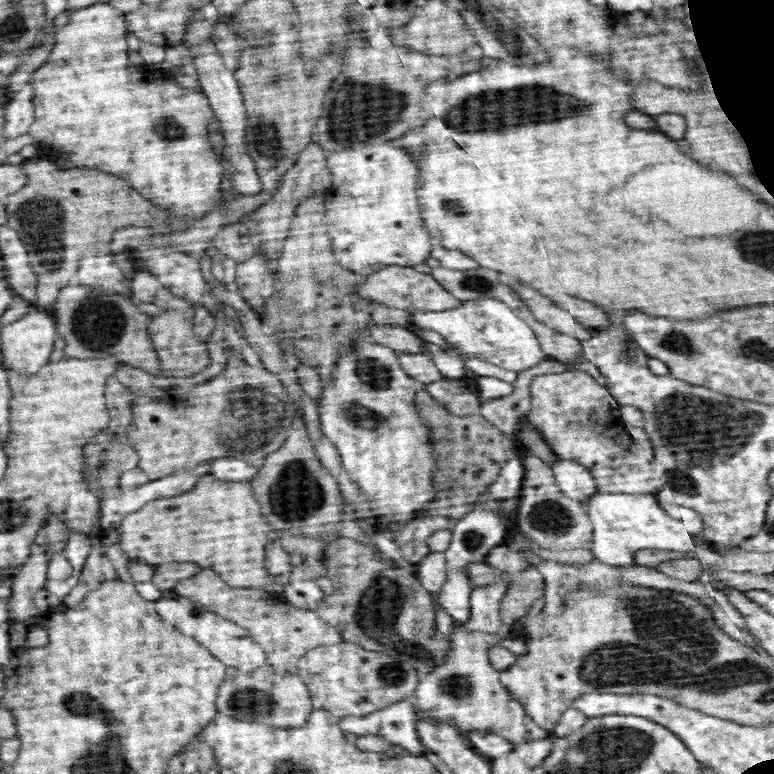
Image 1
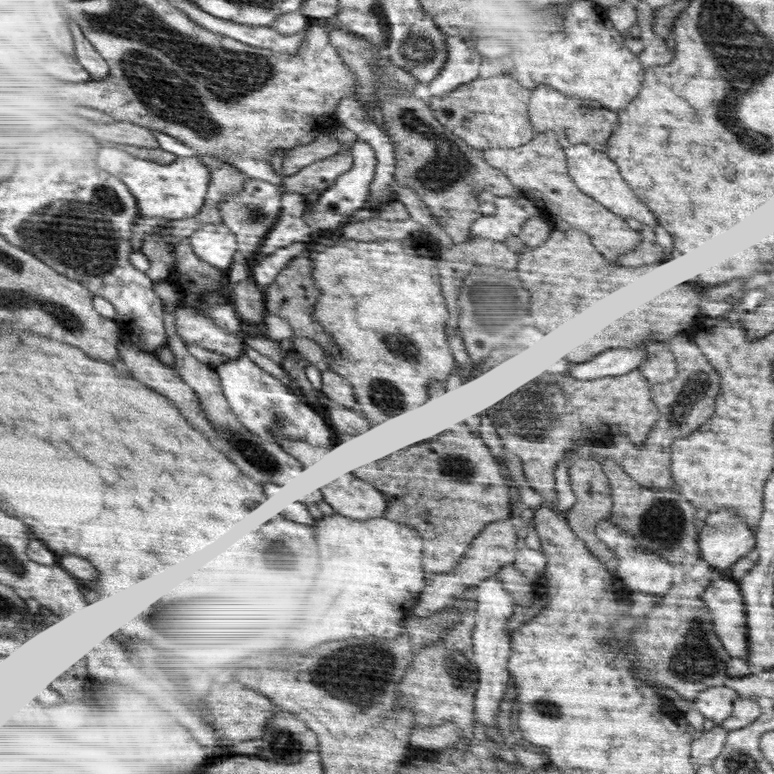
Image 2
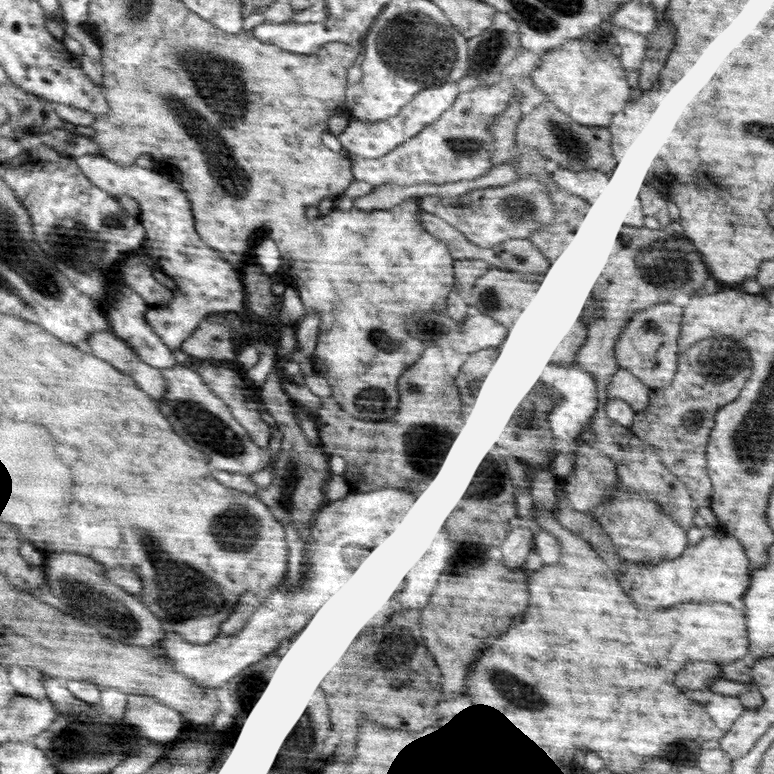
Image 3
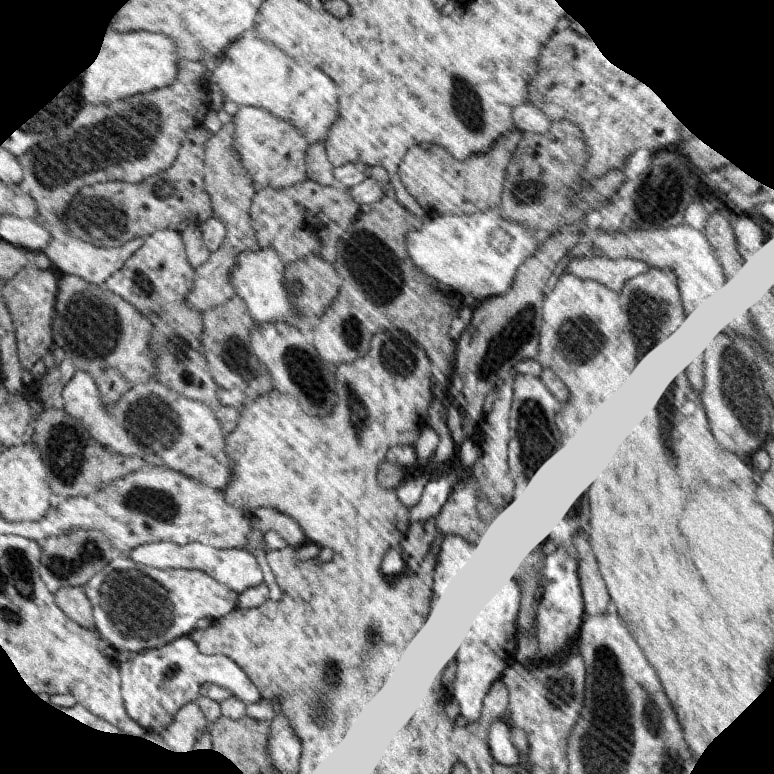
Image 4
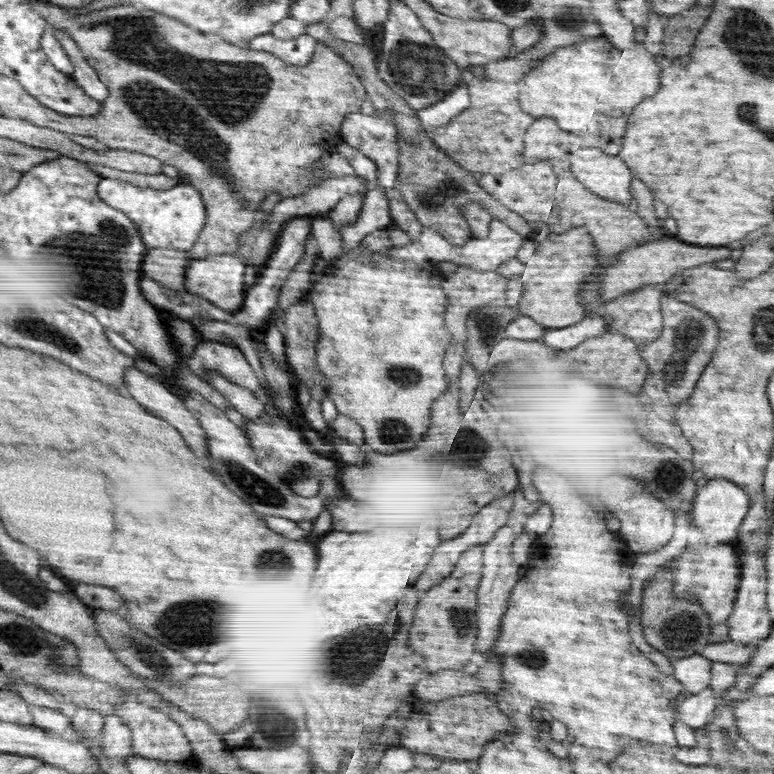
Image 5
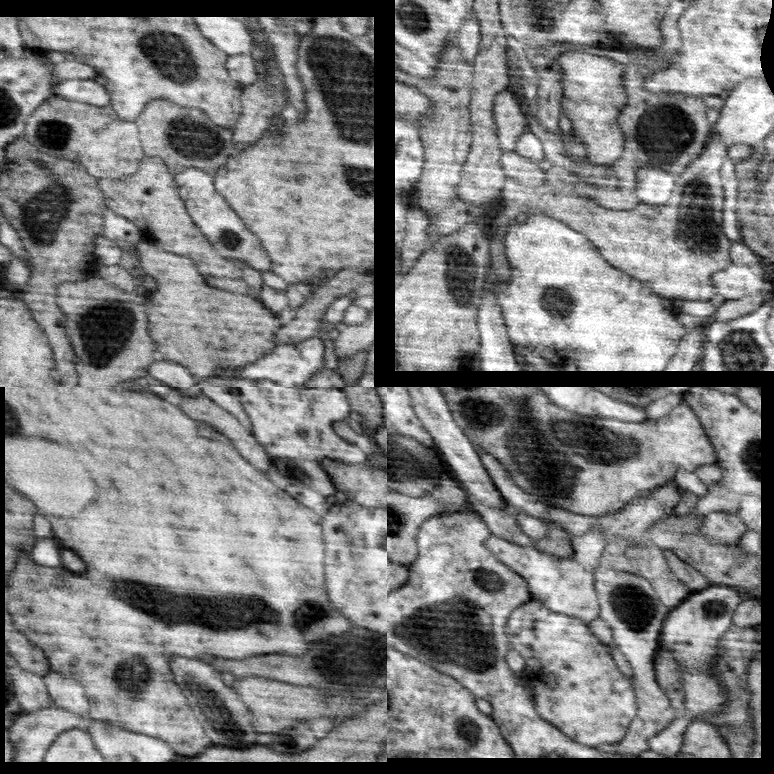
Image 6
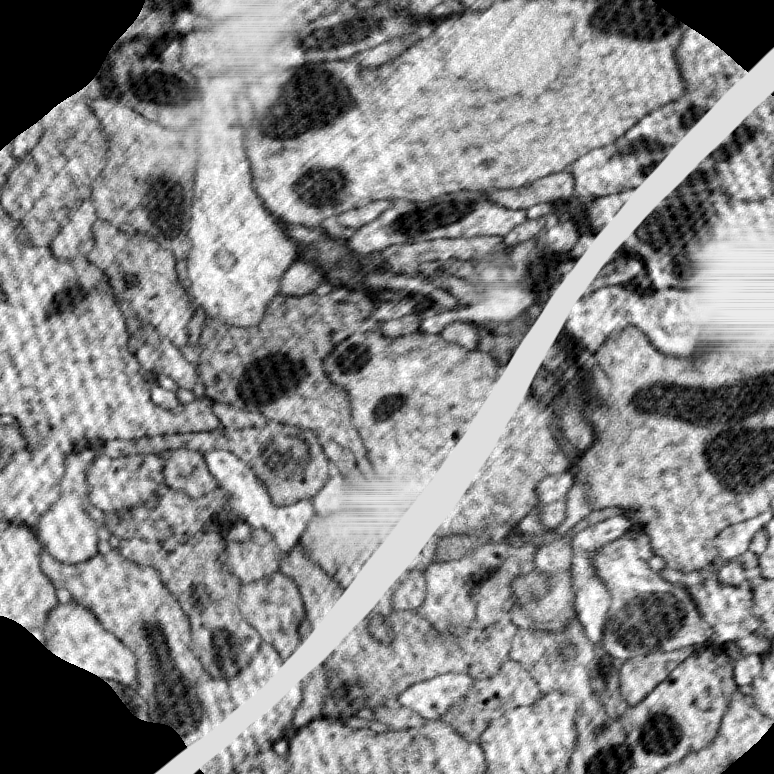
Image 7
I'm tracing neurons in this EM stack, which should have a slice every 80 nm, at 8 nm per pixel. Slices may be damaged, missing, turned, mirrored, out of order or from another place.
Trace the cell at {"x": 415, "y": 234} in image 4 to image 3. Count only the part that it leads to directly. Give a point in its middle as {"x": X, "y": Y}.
{"x": 388, "y": 522}

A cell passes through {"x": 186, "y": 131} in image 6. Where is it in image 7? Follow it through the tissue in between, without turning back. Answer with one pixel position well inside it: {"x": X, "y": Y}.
{"x": 512, "y": 688}

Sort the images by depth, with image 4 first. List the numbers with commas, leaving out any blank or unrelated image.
4, 3, 7, 5, 2, 1, 6

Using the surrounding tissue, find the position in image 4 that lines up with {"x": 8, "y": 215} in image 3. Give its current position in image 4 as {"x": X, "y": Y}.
{"x": 598, "y": 749}

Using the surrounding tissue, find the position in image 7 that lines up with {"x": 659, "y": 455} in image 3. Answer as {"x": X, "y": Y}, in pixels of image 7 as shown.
{"x": 187, "y": 544}

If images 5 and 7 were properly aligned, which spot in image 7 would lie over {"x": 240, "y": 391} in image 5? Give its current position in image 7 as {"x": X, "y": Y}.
{"x": 501, "y": 262}

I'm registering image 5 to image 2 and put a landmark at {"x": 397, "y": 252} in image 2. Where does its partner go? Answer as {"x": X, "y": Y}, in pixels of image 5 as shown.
{"x": 400, "y": 282}

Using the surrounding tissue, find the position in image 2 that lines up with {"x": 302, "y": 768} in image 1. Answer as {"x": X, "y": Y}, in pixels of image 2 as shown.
{"x": 554, "y": 35}

